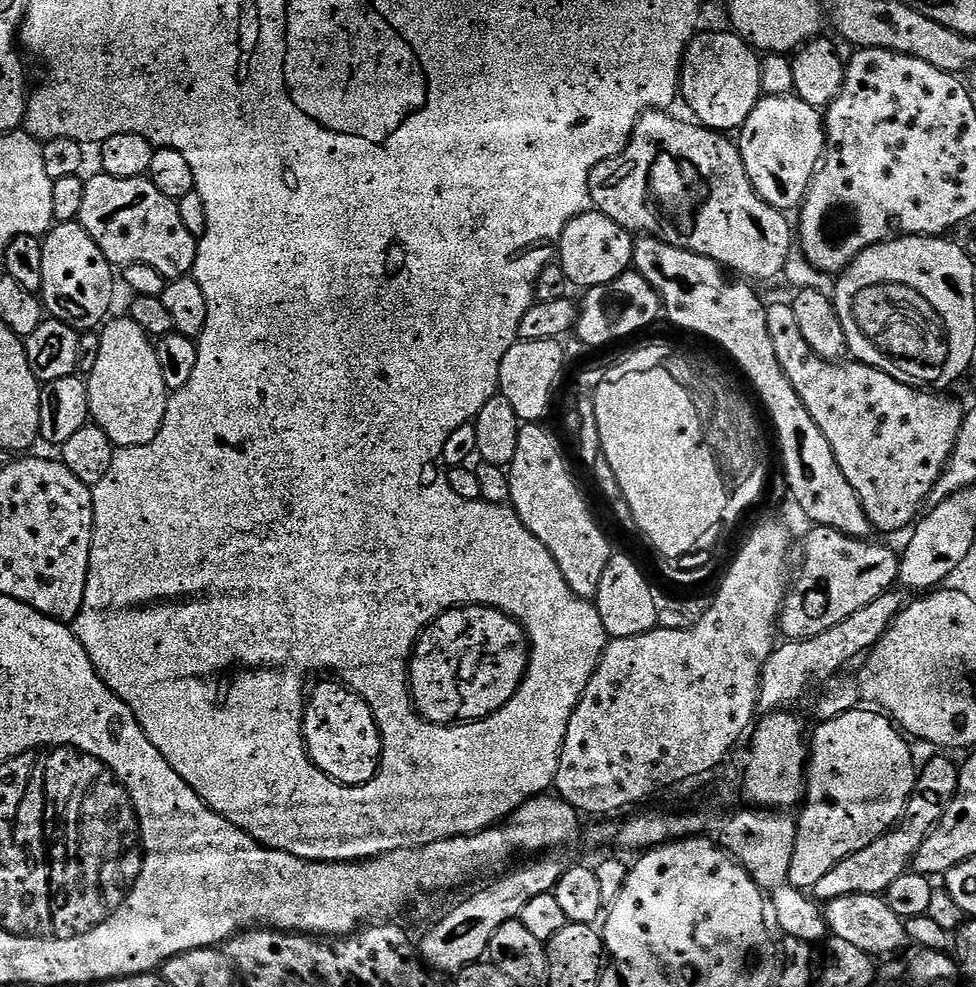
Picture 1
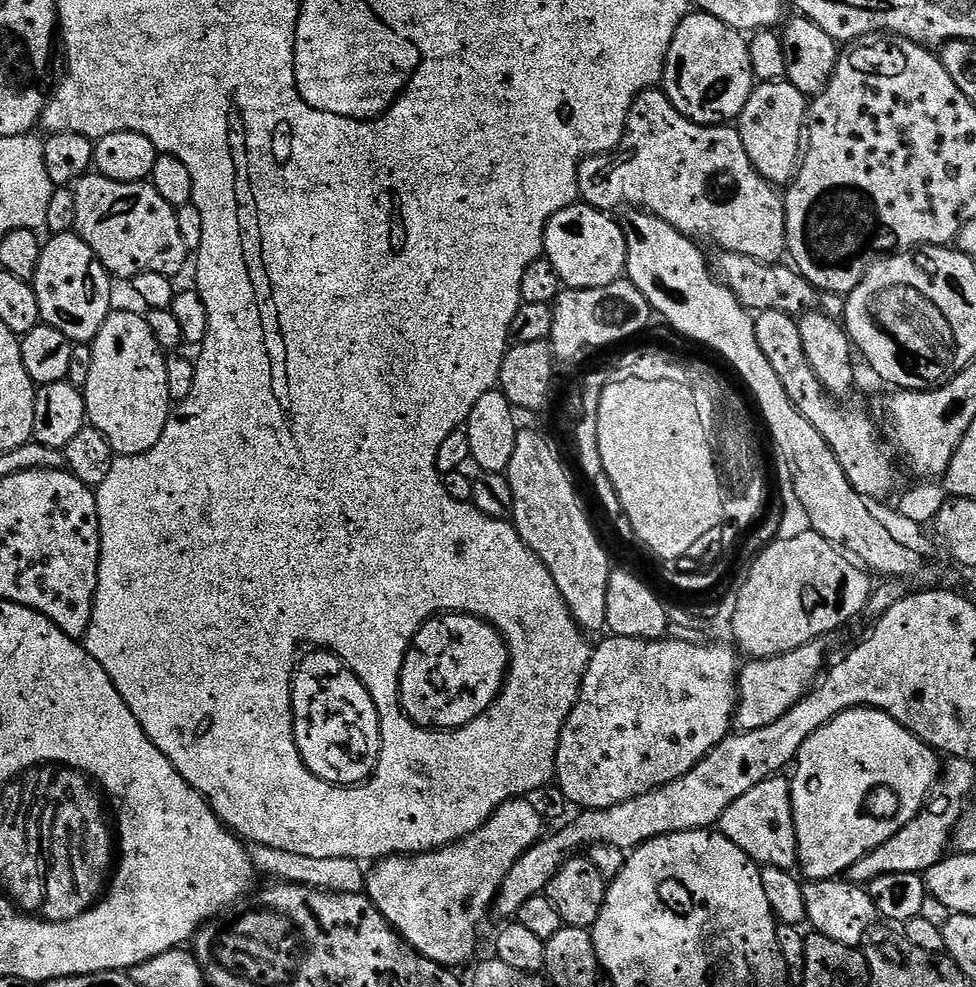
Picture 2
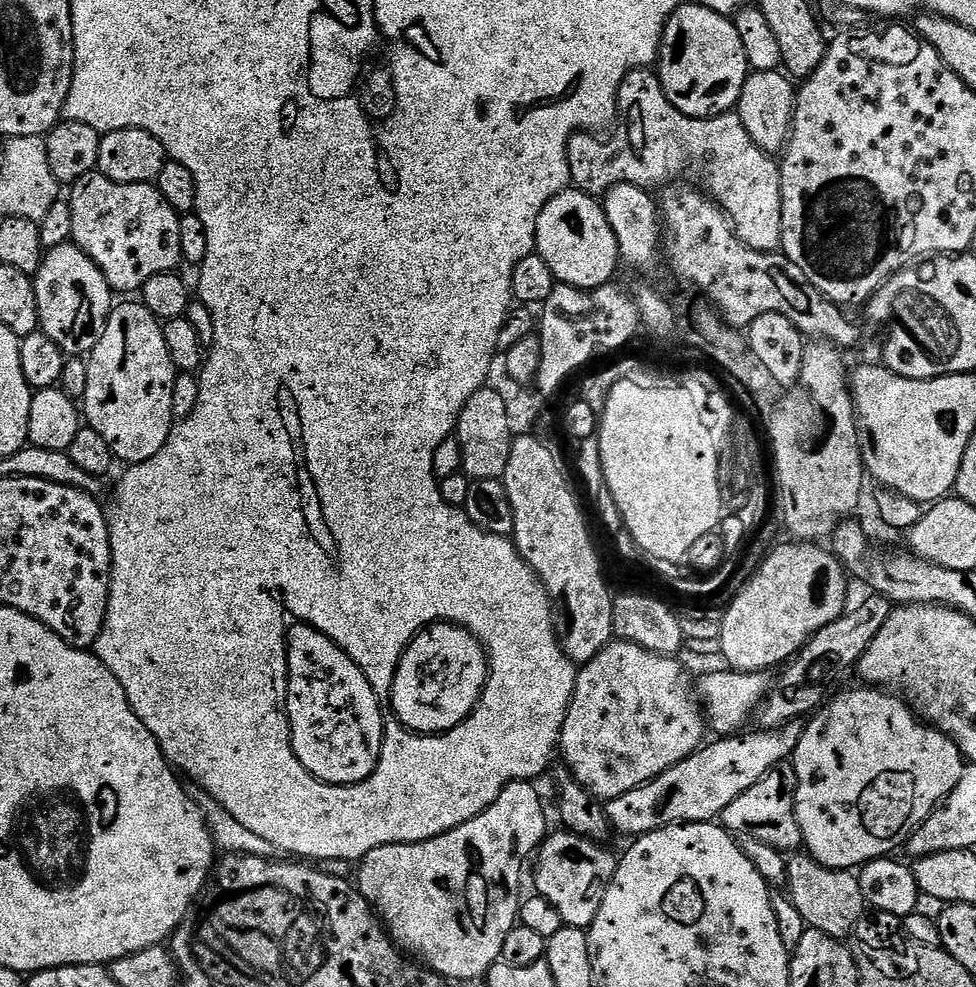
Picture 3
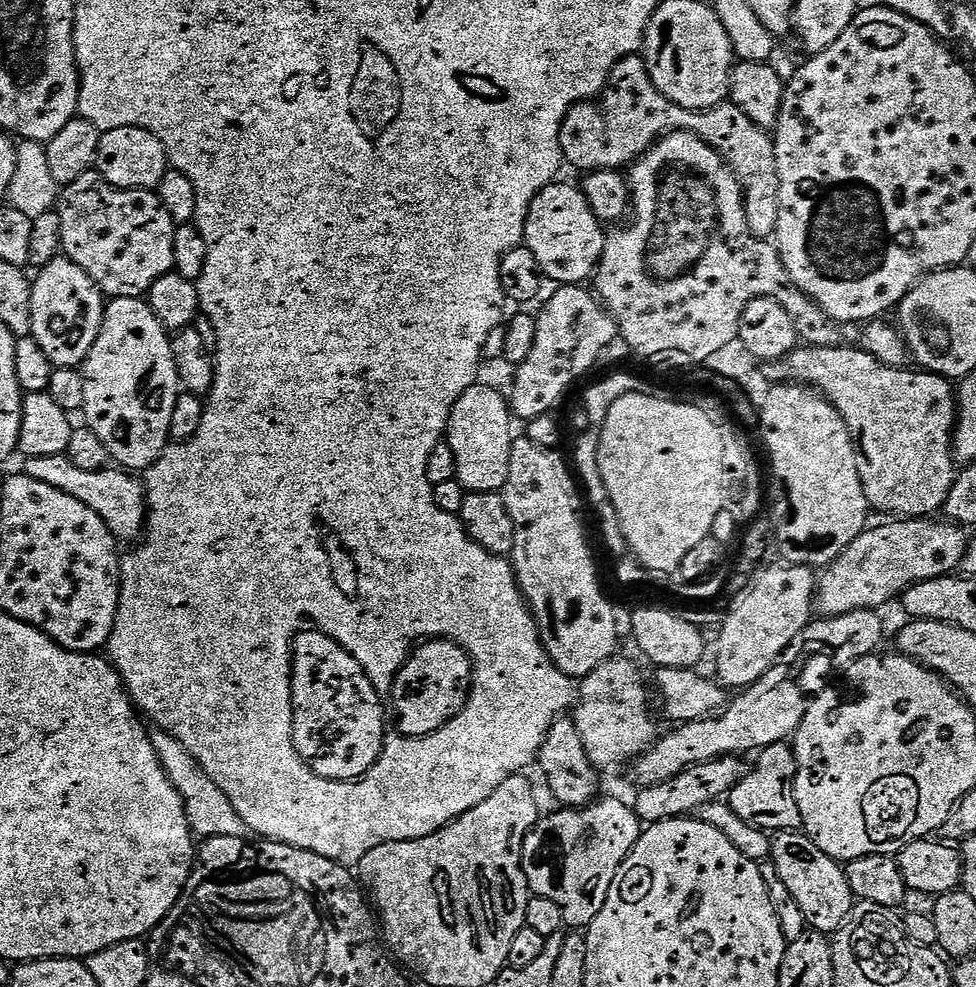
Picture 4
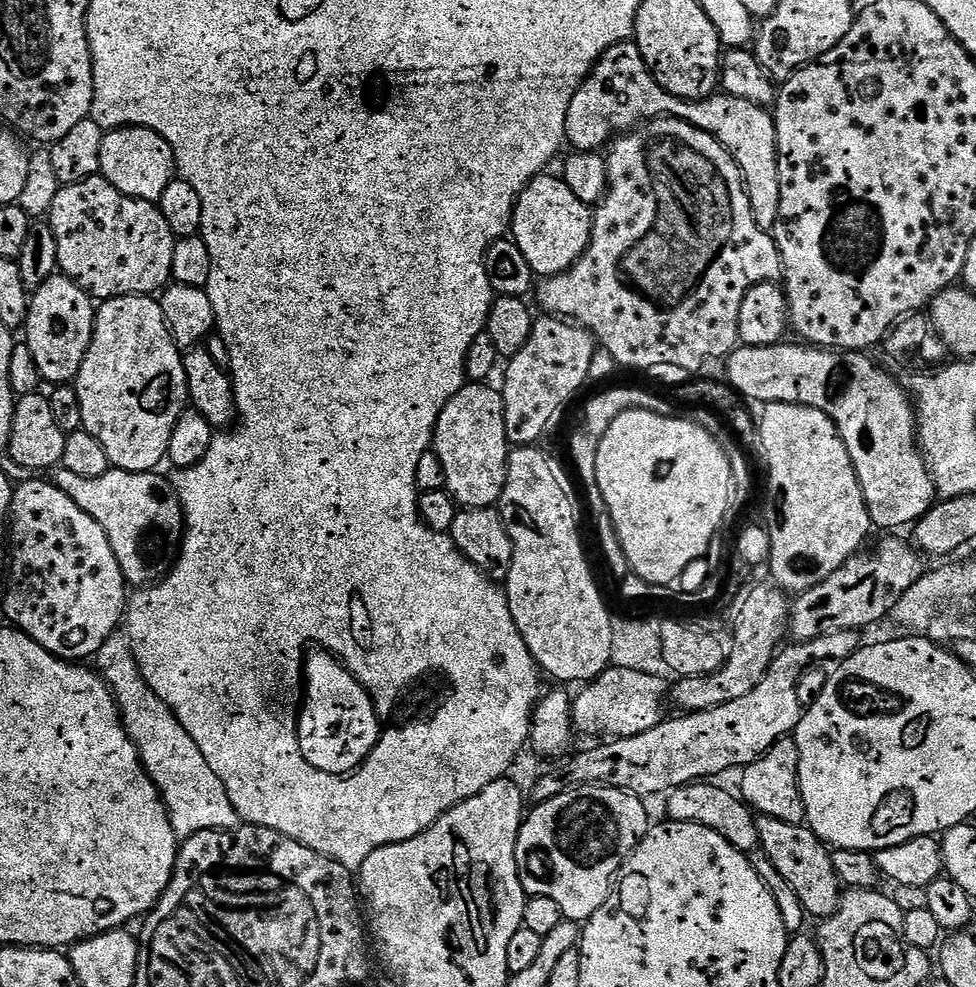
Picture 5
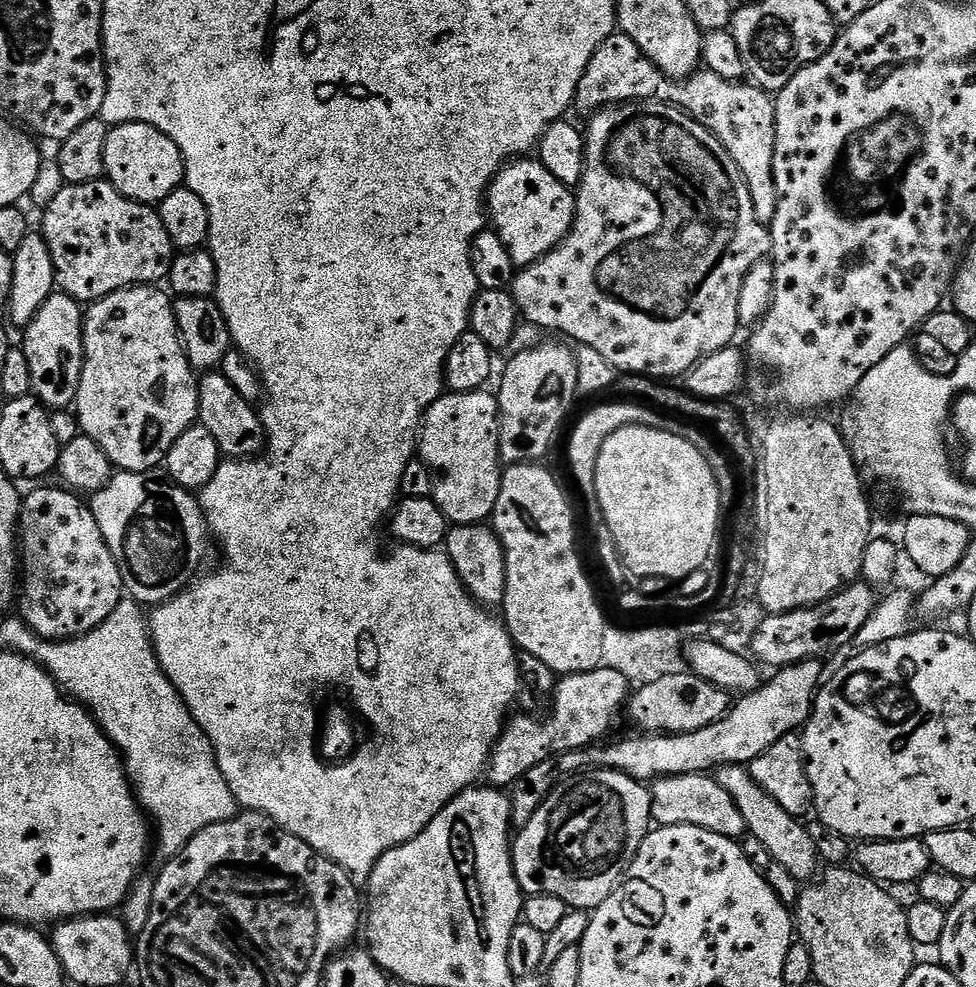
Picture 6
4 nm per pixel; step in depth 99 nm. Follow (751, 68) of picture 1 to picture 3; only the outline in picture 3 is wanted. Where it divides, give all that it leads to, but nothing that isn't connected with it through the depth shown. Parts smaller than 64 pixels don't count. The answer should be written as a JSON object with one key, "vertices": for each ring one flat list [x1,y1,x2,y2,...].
{"vertices":[[695,2,681,3,664,23,658,57,658,79,664,97,682,114,699,120,721,116,735,109,742,86,750,74,735,23]]}

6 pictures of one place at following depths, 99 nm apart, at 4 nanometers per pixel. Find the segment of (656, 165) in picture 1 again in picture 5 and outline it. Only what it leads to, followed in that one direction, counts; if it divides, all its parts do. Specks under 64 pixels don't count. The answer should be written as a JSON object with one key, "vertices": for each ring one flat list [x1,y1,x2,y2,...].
{"vertices":[[634,42,610,46,610,50,606,50,606,54,602,54,592,67,592,73,584,79,582,86,578,86,574,98,570,98,570,110,566,110,564,138,569,149,600,152,616,137,639,129,641,124,657,118,681,120,709,132,740,167,754,222,765,230,775,229,780,209,780,179,773,113,763,104,727,94,713,94,704,100,680,100,677,96,671,96,652,75,639,46]]}

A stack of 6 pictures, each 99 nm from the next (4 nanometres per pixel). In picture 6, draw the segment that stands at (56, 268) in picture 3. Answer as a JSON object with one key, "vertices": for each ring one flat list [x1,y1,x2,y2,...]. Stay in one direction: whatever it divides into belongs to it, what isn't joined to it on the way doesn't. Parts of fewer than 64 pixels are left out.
{"vertices":[[53,291,26,326,22,341,26,362,30,362,31,395,49,410,68,410,75,405,80,375,84,369,84,317,81,301,65,292]]}

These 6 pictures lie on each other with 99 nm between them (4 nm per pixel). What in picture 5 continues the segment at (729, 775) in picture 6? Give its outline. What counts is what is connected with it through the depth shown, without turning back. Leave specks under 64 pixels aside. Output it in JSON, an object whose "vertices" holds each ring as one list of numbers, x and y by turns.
{"vertices":[[757,815,756,825,762,853,772,863,773,870,788,883,797,902,812,916,827,918,834,915,840,907,842,885,836,877,829,846,804,824,791,824,778,818]]}

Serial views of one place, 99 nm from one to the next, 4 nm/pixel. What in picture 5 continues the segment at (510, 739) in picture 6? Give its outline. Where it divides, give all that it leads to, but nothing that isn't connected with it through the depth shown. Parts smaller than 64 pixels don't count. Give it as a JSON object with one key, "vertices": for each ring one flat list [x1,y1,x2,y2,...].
{"vertices":[[609,666,602,675,589,680,572,703,572,723,577,733,585,732,596,738,630,738,634,734,646,734,666,719,666,684,664,676]]}

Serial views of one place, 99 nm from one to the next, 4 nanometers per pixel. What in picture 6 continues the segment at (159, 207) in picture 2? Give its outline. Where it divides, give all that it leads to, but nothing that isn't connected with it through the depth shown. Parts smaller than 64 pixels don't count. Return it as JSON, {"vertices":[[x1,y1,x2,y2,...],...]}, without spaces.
{"vertices":[[107,179,65,186,58,198,43,209,42,216,42,235,46,246,50,246,50,258,56,267,56,283,59,291,66,295,81,302,95,302,124,288,156,286,167,281,174,249,170,234,166,234,166,226,162,226,159,211,151,204,139,204,126,198]]}

